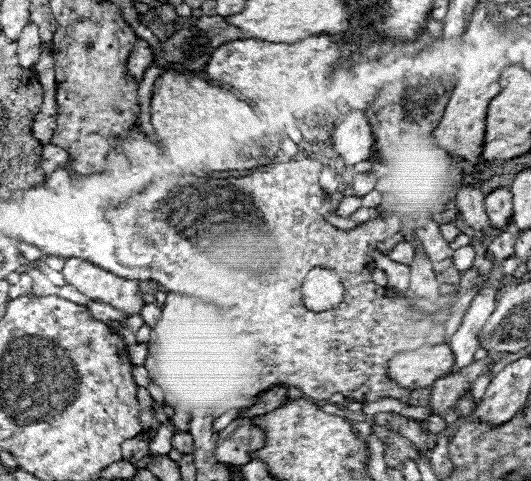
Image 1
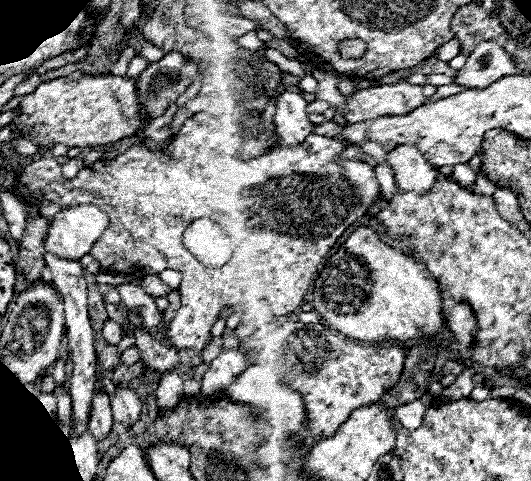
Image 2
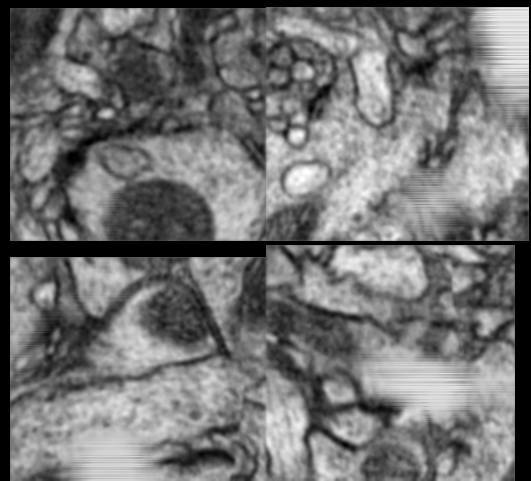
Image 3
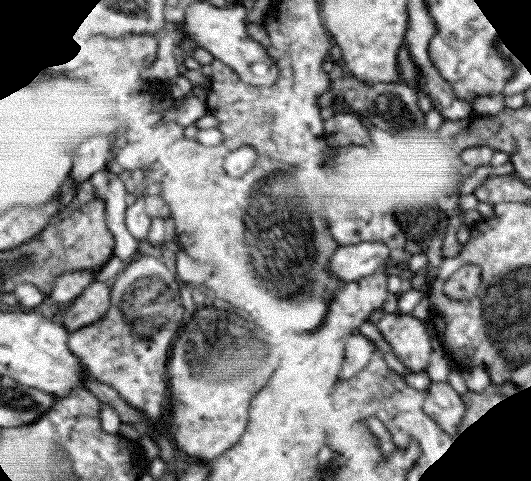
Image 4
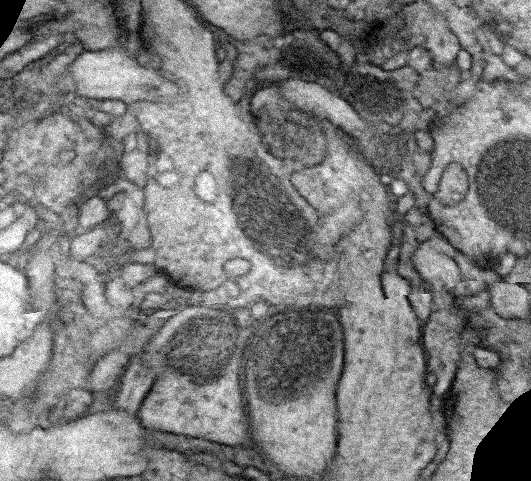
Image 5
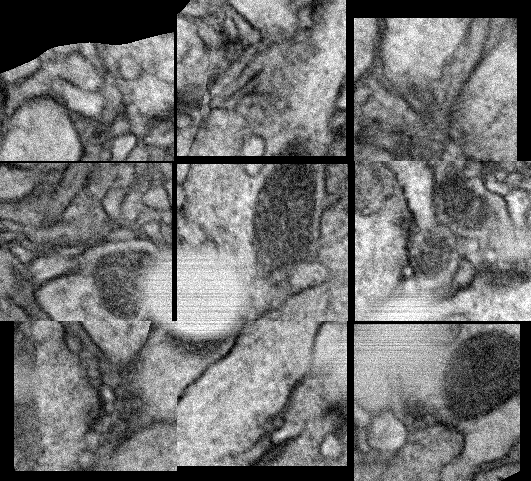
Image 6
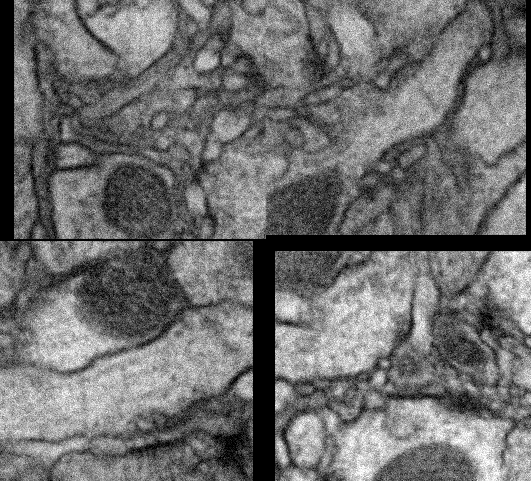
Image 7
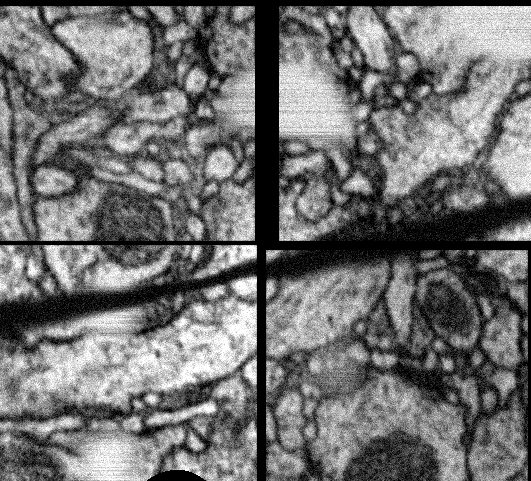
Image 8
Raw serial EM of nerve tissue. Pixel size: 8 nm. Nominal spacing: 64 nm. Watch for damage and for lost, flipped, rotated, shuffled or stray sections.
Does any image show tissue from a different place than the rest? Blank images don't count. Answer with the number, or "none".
none

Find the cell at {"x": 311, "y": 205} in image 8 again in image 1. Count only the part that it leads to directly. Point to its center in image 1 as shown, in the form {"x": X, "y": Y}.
{"x": 321, "y": 292}

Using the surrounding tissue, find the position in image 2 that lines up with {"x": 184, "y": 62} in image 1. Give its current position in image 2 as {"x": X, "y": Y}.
{"x": 420, "y": 339}

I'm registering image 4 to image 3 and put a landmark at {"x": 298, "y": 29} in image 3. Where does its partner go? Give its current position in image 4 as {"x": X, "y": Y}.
{"x": 149, "y": 59}

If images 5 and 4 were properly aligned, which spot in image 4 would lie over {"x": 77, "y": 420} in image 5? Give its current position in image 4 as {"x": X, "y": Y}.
{"x": 15, "y": 311}

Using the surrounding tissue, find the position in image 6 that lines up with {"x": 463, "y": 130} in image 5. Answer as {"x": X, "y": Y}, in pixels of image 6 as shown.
{"x": 501, "y": 296}

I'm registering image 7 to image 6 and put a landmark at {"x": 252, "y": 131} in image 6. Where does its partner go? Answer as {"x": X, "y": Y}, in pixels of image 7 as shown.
{"x": 282, "y": 151}

